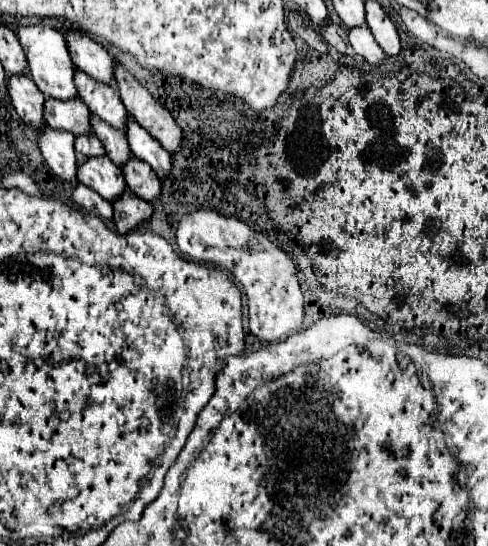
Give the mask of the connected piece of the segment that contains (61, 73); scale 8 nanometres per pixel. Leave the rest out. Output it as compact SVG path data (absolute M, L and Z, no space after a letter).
M42 22L30 24L30 26L18 26L16 36L24 48L30 76L36 82L36 86L40 88L40 92L50 96L50 98L58 98L58 100L74 98L76 96L76 86L74 86L74 78L72 78L74 64L72 64L72 58L68 54L64 36L58 30L42 24Z

